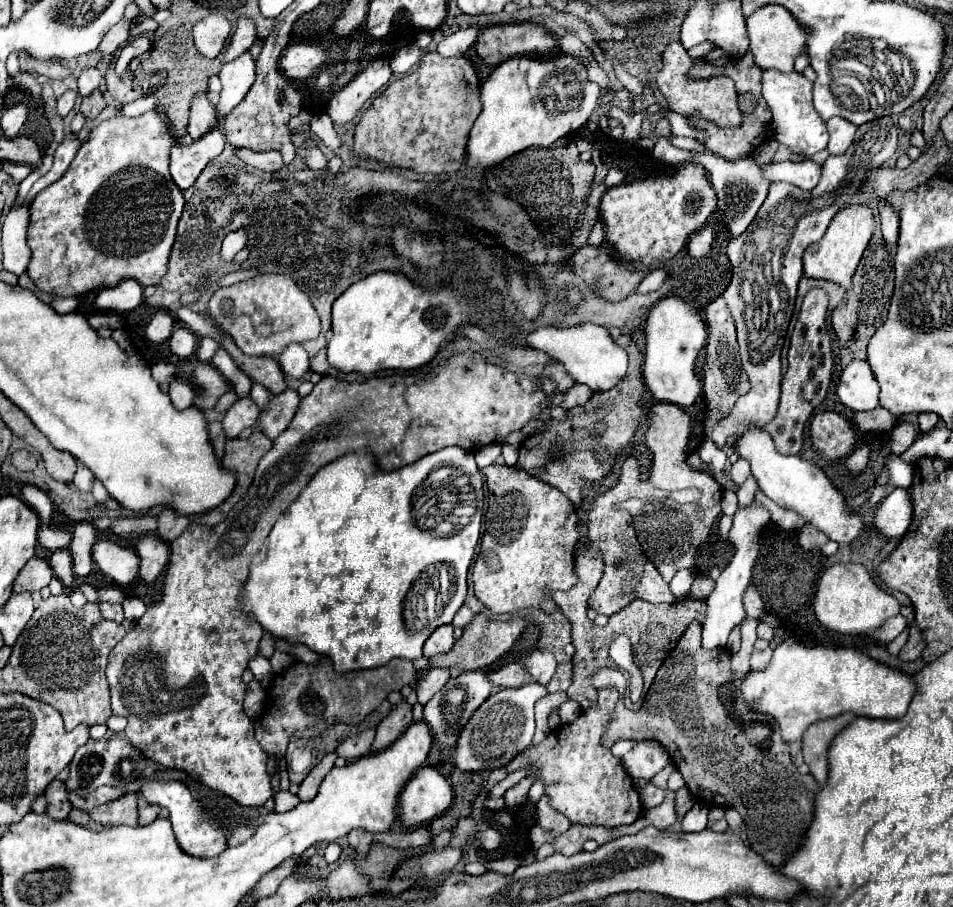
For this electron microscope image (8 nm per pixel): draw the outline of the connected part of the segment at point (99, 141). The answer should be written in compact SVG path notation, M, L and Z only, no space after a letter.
M155 110L145 112L139 118L129 118L129 116L117 114L115 118L111 118L107 122L101 122L99 126L95 126L89 132L89 138L81 144L81 148L79 148L77 156L73 158L71 166L67 168L67 172L57 182L53 182L45 190L41 190L29 206L31 224L29 224L29 240L27 242L29 242L29 248L31 248L31 262L27 266L27 274L41 290L45 290L49 294L57 294L57 296L79 296L79 294L85 294L89 290L115 286L125 278L133 278L141 286L151 286L151 284L157 284L161 280L161 276L167 270L167 260L169 260L169 254L171 254L171 246L175 242L177 222L179 222L183 206L185 206L183 194L181 194L179 186L175 186L175 182L171 180L171 174L169 174L169 152L171 152L171 146L175 142L177 142L177 138L171 134L169 122L165 120L165 116L161 116Z

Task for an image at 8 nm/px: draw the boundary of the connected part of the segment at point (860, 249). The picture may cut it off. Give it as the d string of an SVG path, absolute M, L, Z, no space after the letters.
M851 204L845 206L835 214L831 220L827 232L823 238L815 244L811 244L803 256L803 272L809 278L825 278L831 282L837 282L843 288L851 288L851 278L859 266L859 260L873 238L875 232L875 218L867 204Z

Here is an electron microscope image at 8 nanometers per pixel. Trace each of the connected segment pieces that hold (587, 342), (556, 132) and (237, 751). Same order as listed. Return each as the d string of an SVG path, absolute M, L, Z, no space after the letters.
M581 324L575 328L537 328L525 342L541 352L547 352L557 362L561 362L579 384L587 384L593 392L603 392L615 388L627 372L627 352L615 344L609 332L597 324Z
M557 52L551 56L513 56L501 62L489 74L489 78L481 84L479 92L483 108L471 128L467 144L467 164L475 168L493 166L533 144L551 146L555 140L585 126L601 102L601 88L587 78L587 64L565 52Z
M461 352L455 354L447 360L441 360L437 366L429 368L427 374L391 374L391 376L373 376L367 378L363 382L345 382L345 380L337 380L333 376L323 376L321 382L317 382L313 386L313 392L305 398L301 398L301 404L295 412L295 418L291 420L291 424L287 426L285 432L281 432L275 440L273 440L273 448L263 456L263 460L257 466L257 476L253 478L253 484L249 486L249 492L241 498L241 502L237 502L233 506L233 510L229 512L229 516L217 524L217 526L201 526L201 524L191 524L191 530L185 530L177 540L171 542L171 558L169 558L169 566L165 570L165 580L163 580L163 596L159 602L151 604L147 608L147 612L143 614L143 618L139 622L135 622L135 626L129 630L129 634L111 650L109 654L109 664L107 664L107 682L111 686L111 708L113 714L121 716L125 714L129 724L125 728L125 736L129 742L133 742L137 748L143 750L143 754L155 762L159 762L161 766L169 768L169 770L181 770L187 772L189 776L193 776L195 780L199 780L201 784L209 786L211 790L219 790L227 796L231 796L233 800L237 800L239 804L245 806L263 806L271 796L271 784L269 784L269 774L265 772L265 764L267 764L267 754L263 752L263 748L259 748L259 742L255 740L255 726L253 720L243 712L243 696L245 696L245 684L241 682L241 674L247 668L247 662L257 654L257 646L263 634L263 628L253 620L253 616L249 616L247 612L243 612L241 608L241 598L243 598L243 582L247 582L249 576L249 564L253 560L253 556L261 550L261 546L265 544L273 524L277 522L279 514L299 496L299 492L307 486L307 482L311 480L311 476L325 464L333 462L335 458L347 454L347 452L355 452L359 448L369 448L375 452L375 458L379 462L379 466L383 470L395 470L401 468L403 464L411 464L415 460L419 460L421 456L427 456L431 452L437 452L441 448L447 446L461 446L465 450L479 450L481 446L489 446L489 444L507 444L507 436L511 432L521 430L533 416L541 414L541 402L545 402L549 396L553 396L557 392L557 386L551 378L543 378L541 384L537 384L539 378L531 378L525 374L515 374L505 370L503 366L485 362L485 358L479 352Z

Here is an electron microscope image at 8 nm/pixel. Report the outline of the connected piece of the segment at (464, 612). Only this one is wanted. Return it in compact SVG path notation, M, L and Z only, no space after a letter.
M463 606L463 608L455 614L453 626L461 626L461 628L465 628L471 620L473 620L473 612L471 612L471 608L469 608L469 606Z

